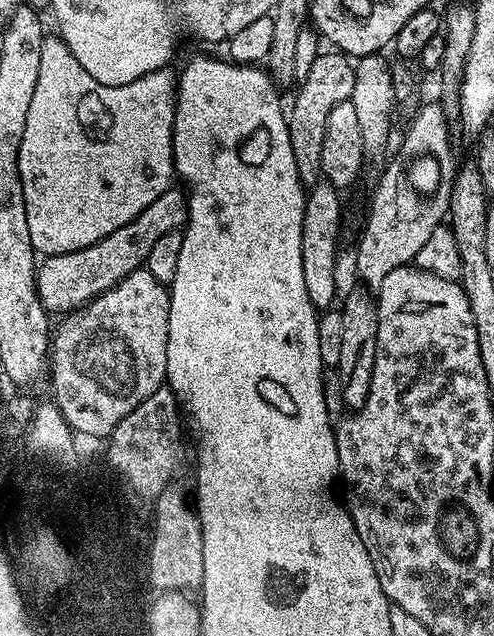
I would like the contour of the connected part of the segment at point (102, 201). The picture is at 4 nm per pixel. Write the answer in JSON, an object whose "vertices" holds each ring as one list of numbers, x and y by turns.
{"vertices":[[45,38,41,60,38,61,38,79,34,85,34,95,30,97,30,109,26,112,26,127,22,132,20,152,16,158,22,181,22,193,26,201,26,225,30,229,30,241,33,249,41,256,61,255,94,245,102,237,114,233,114,229,122,229,122,225,134,221,134,217,138,217,138,213,142,213,142,209,146,209,150,201,158,201,158,197,162,197,162,193,169,190,173,178,168,175,168,163,160,163,160,155,148,155,148,151,160,151,160,147,168,147,172,144,178,79,173,72,172,75,170,72,171,70,168,69,151,71,138,77,138,81,130,81,126,85,102,85,94,81,94,77,90,77,90,73,86,73,82,65,78,65,78,61,70,53,63,39]]}

